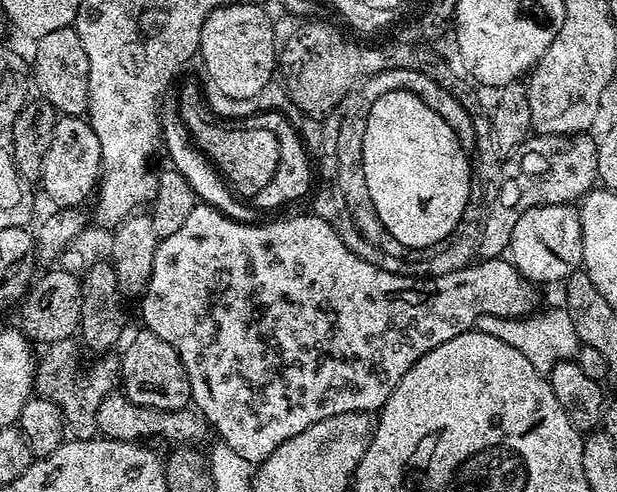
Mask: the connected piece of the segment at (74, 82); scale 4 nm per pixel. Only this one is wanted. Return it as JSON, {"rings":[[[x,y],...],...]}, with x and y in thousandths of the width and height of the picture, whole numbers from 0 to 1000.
{"rings":[[[120,55],[86,61],[81,69],[62,75],[55,89],[57,130],[53,122],[47,146],[53,157],[55,177],[57,171],[63,177],[62,193],[96,232],[135,236],[141,226],[144,199],[144,118]]]}

